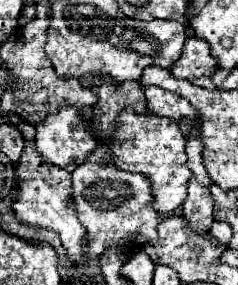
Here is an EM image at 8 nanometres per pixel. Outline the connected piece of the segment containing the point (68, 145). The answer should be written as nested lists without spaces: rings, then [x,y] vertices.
[[[80,108],[60,110],[60,114],[52,114],[52,118],[44,118],[44,122],[40,122],[40,126],[34,128],[36,128],[36,150],[42,154],[42,158],[68,172],[72,172],[78,164],[86,160],[88,154],[92,154],[98,148],[98,140],[92,138],[92,134],[88,134],[88,126],[84,126]]]

